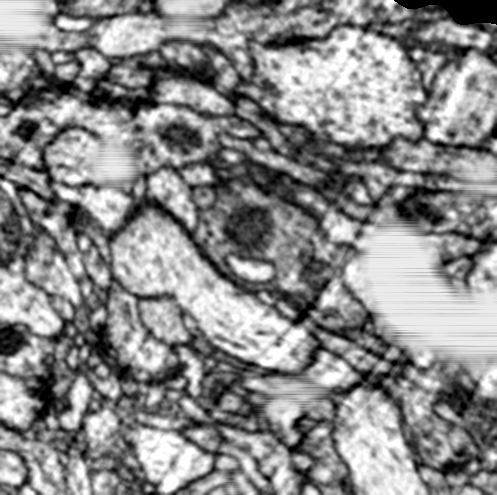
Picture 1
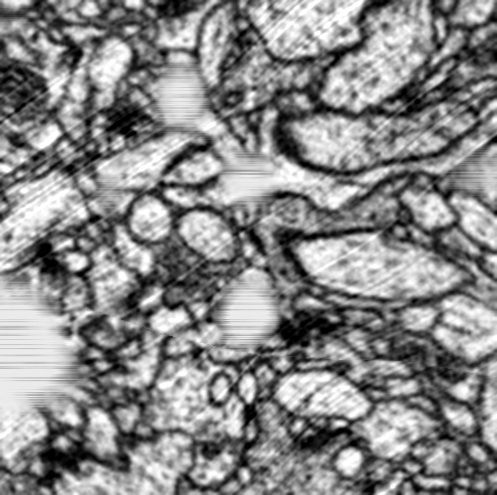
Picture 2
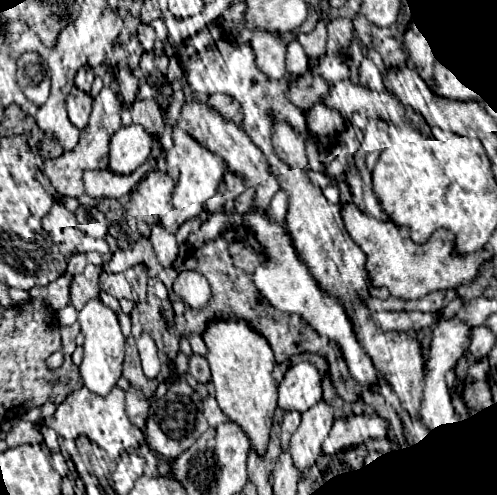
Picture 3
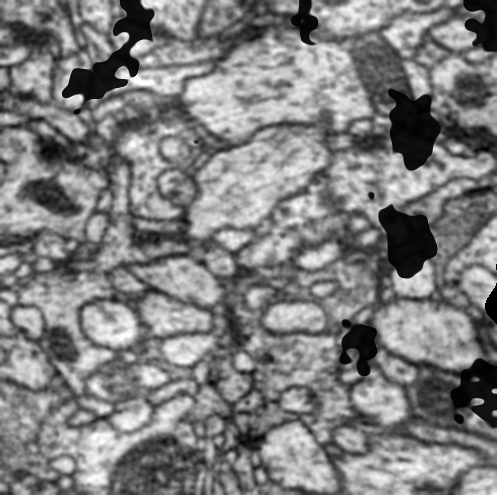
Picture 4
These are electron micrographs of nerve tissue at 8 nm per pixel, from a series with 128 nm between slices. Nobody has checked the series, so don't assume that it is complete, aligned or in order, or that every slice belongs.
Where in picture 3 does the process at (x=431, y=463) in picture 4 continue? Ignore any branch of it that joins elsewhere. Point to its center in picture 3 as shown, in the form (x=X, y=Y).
(x=103, y=420)

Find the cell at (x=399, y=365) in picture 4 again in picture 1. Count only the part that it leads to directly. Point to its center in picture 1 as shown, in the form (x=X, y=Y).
(x=320, y=409)

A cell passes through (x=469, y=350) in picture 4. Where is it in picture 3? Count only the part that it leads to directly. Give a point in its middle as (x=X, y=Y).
(x=240, y=363)

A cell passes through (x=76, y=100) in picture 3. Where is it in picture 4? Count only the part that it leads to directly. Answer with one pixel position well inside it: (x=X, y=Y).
(x=30, y=321)

